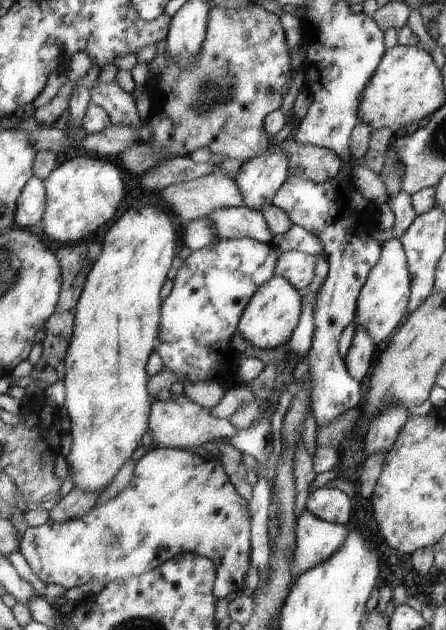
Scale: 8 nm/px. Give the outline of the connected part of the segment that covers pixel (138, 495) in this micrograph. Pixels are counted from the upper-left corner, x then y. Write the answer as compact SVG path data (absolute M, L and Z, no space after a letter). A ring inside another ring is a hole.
M159 447L137 457L129 484L105 504L95 504L80 518L65 522L49 519L43 526L28 526L20 537L19 552L45 585L55 584L66 590L95 580L105 586L113 580L150 572L179 552L199 552L199 556L207 556L217 566L214 596L226 599L232 593L244 590L245 574L251 568L249 554L253 552L249 520L247 502L229 481L219 458L207 460L191 450Z

